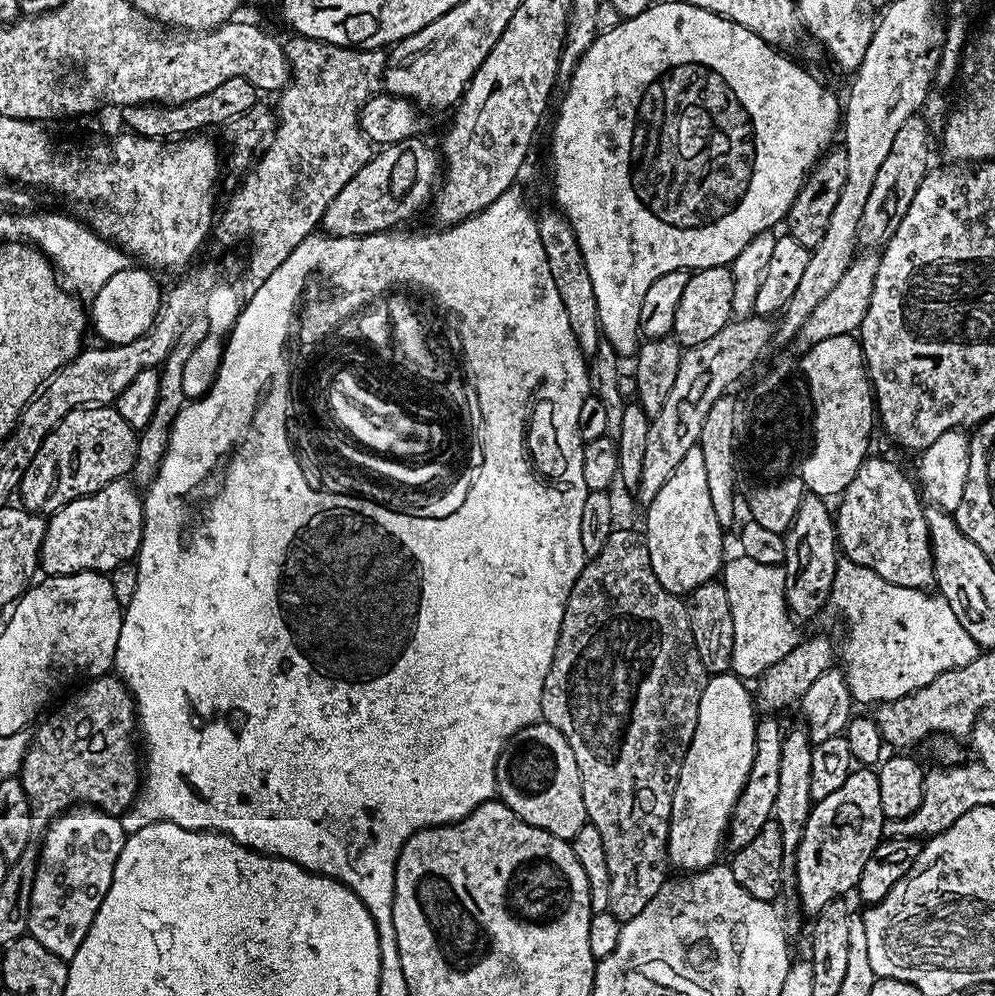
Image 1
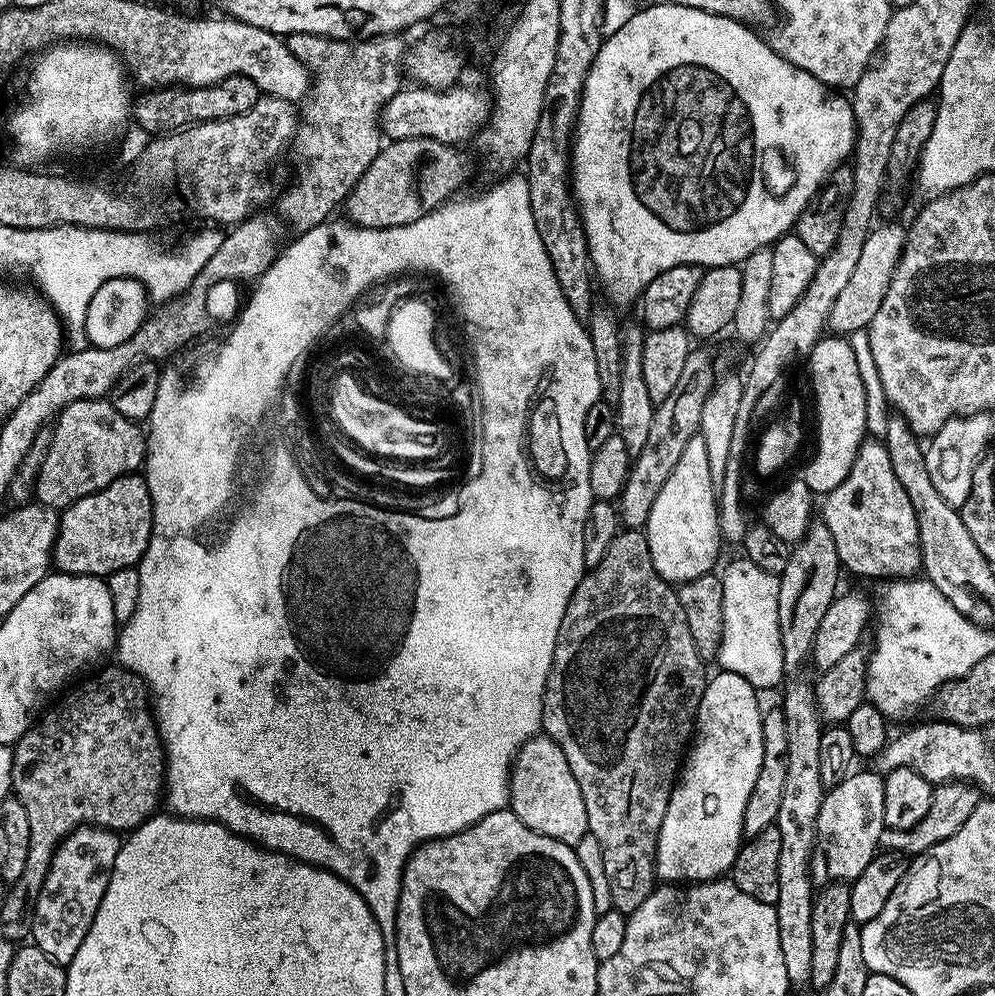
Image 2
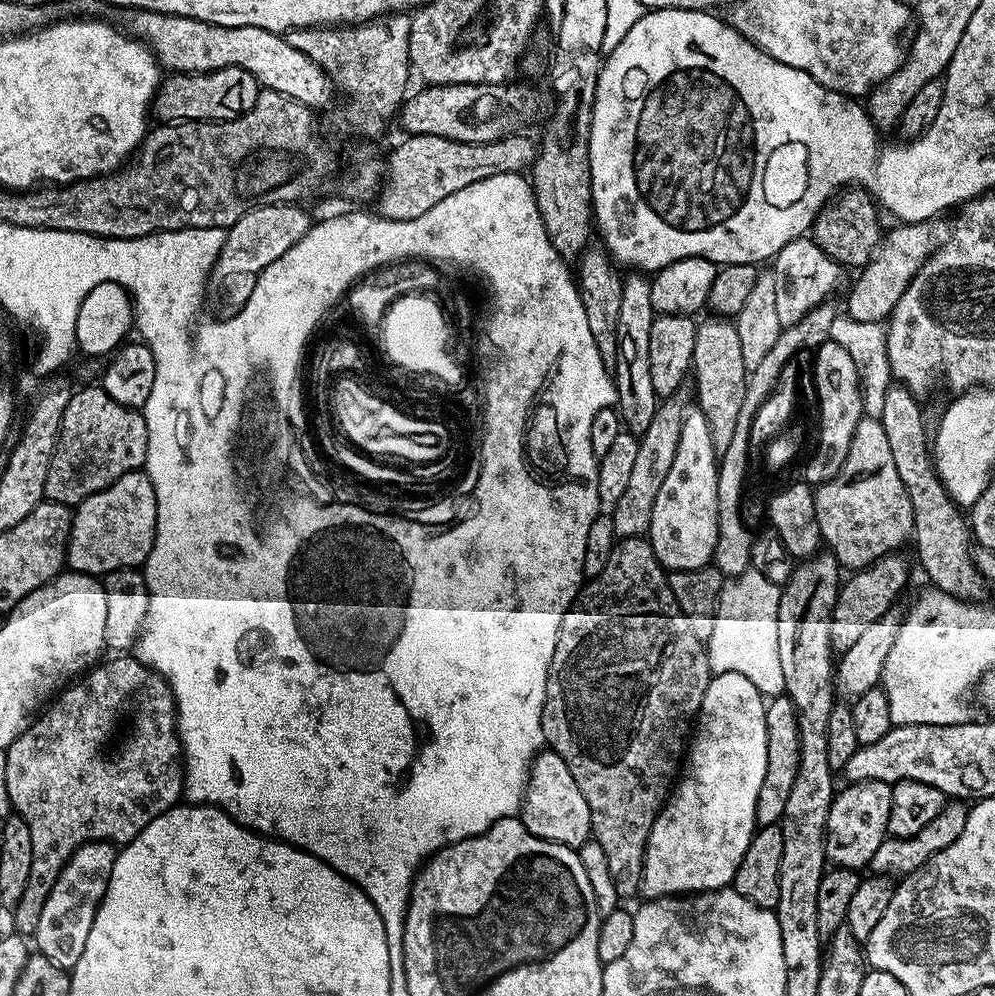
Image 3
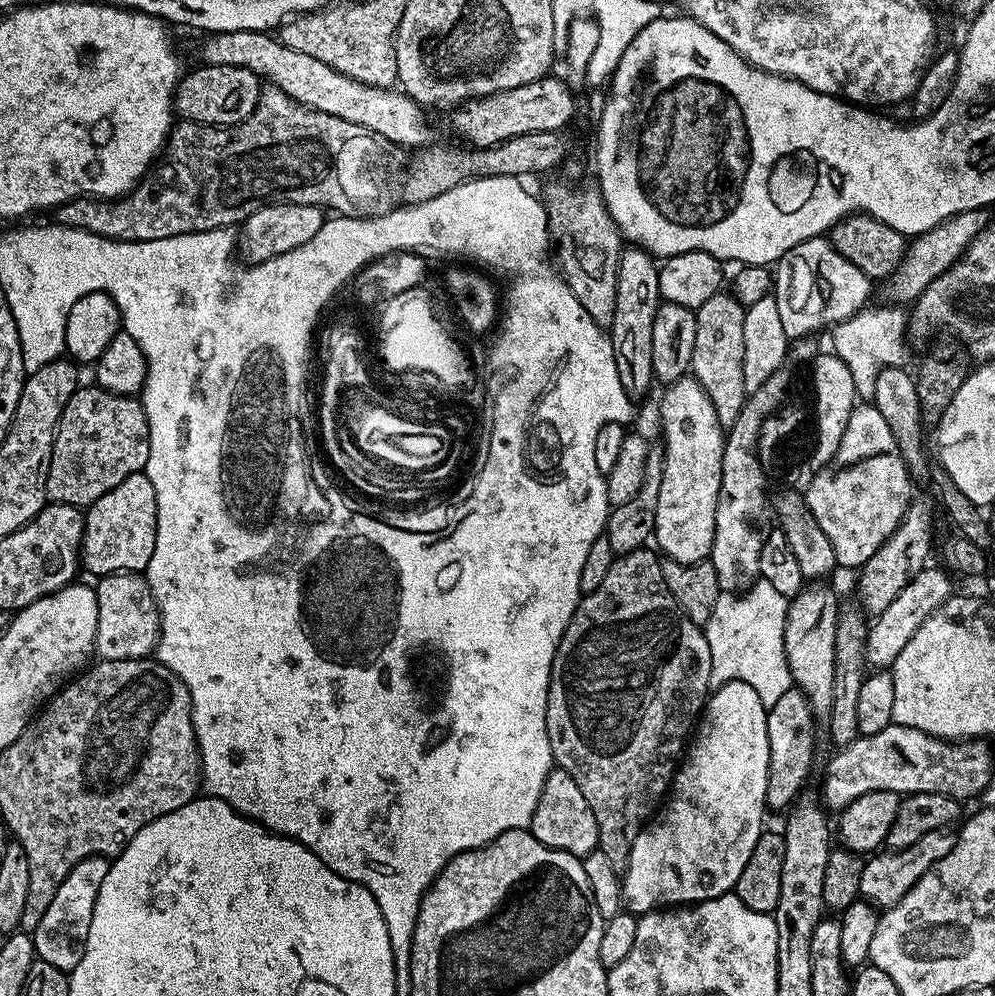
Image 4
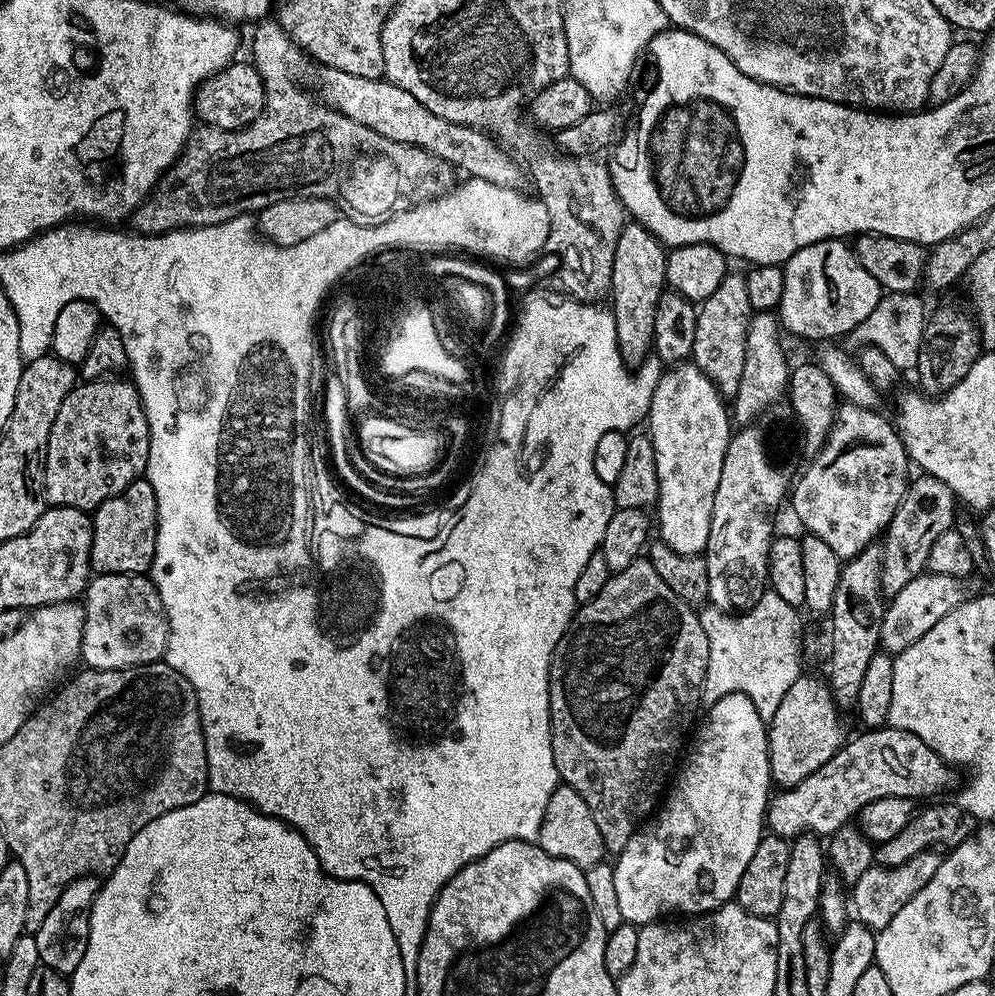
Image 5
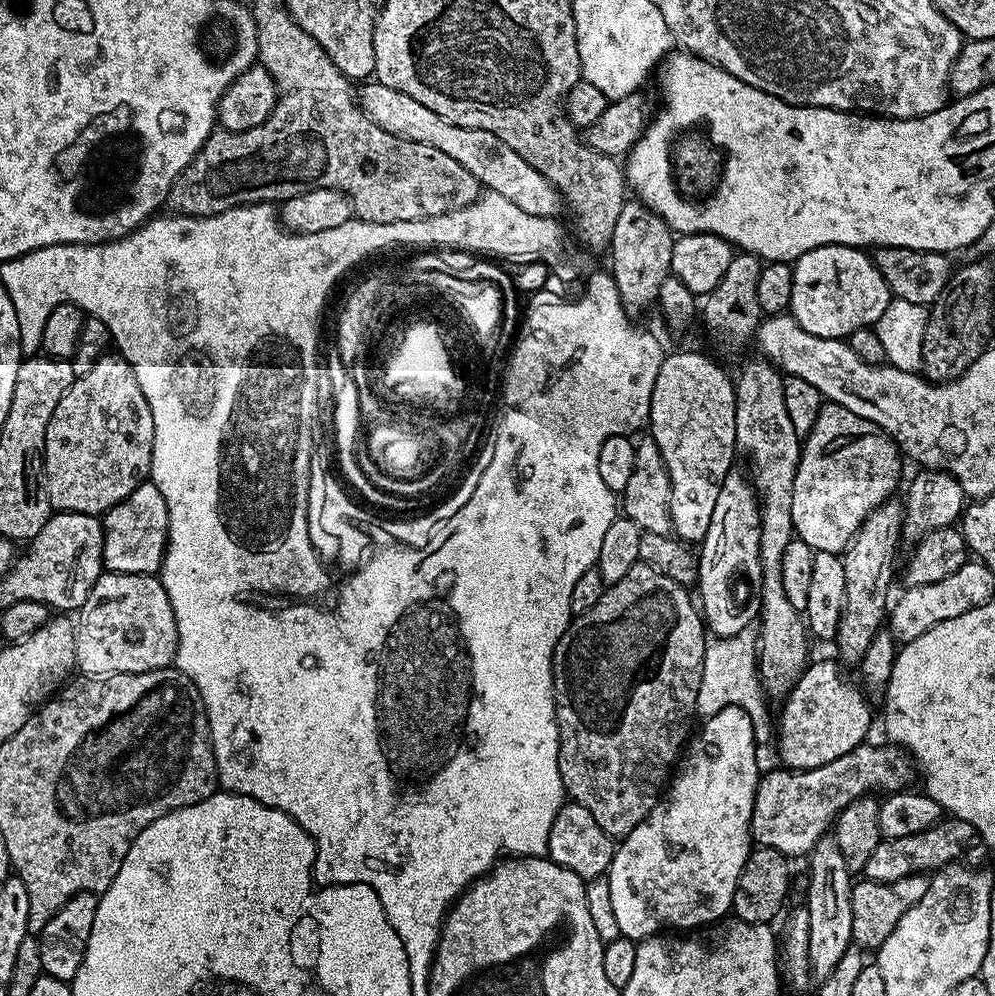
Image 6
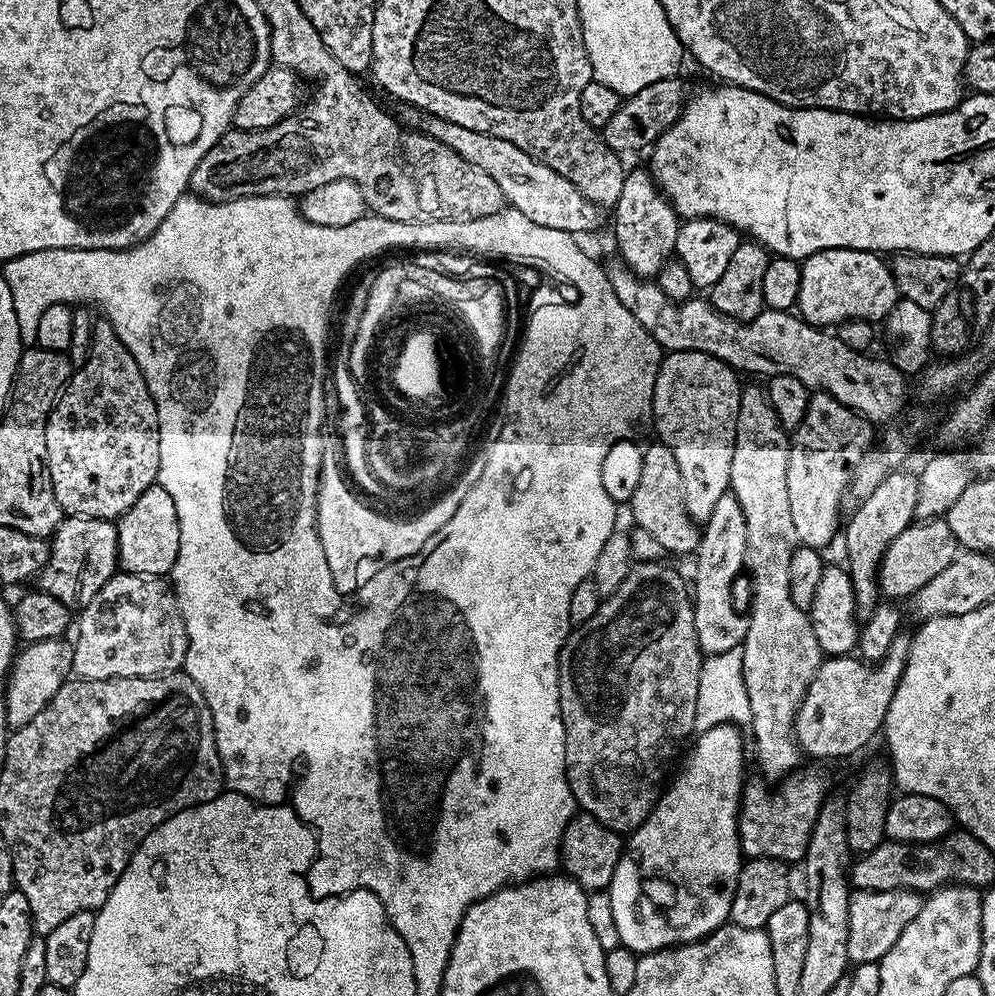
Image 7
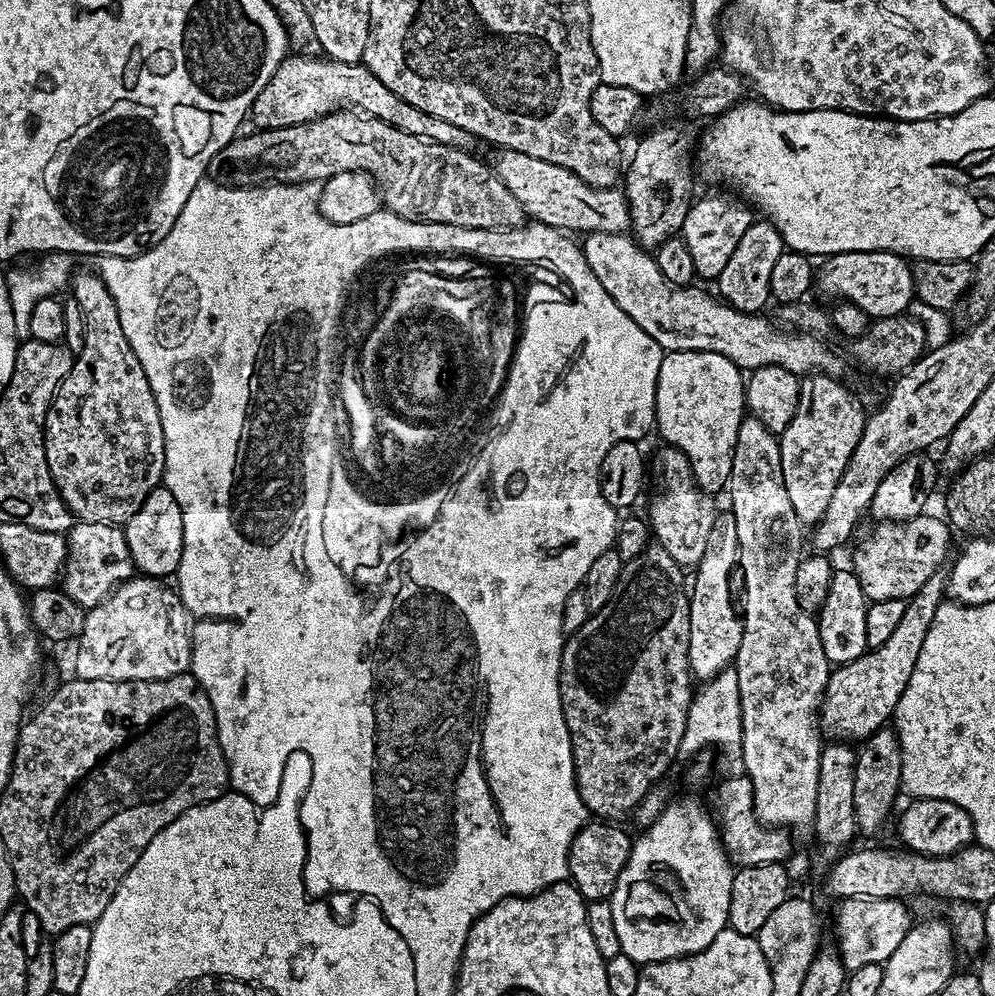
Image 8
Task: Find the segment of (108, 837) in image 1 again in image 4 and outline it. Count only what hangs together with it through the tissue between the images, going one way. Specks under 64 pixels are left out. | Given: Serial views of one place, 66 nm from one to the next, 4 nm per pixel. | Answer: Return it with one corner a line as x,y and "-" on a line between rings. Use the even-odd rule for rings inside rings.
88,856
70,874
66,874
66,882
58,886
58,894
50,901
46,914
42,914
42,922
38,922
35,932
31,933
39,959
50,962
50,966
58,966
63,972
71,973
78,966
84,953
86,938
90,934
90,918
94,918
94,902
98,898
98,890
102,890
102,882
106,882
109,861
103,856

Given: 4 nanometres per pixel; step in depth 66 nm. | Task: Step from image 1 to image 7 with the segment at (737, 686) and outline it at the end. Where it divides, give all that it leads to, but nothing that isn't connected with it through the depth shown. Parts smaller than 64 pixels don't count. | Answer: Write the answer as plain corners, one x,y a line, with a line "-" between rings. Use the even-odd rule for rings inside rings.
719,724
710,730
699,733
695,737
696,745
688,752
688,761
680,768
676,781
667,785
666,791
652,807
652,812
645,818
644,825
627,837
626,847
620,855
618,866
614,870
611,886
606,890
610,898
610,906
614,906
614,922
618,925
618,938
623,947
631,952
643,954
657,952
663,948
674,948
678,944
693,944
711,934
716,928
722,927
732,915
732,899
738,882
738,874
742,867
742,853
740,851
740,830
738,817
740,815
740,794
744,790
746,775
744,776
744,740
740,737
741,729
734,724

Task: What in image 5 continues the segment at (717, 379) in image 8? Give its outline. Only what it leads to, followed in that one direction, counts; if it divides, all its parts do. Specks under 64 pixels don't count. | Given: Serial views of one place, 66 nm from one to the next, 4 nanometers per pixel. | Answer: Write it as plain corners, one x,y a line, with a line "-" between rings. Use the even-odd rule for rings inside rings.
685,362
669,367
667,371
661,375
660,380
656,384
654,394
652,395
650,406
648,407
646,425
647,424
648,428
646,428
646,432
647,435
652,438
654,462
658,470
658,494
660,495
660,499
655,505
654,512
660,515
660,524
658,520
658,532
660,528
659,539
666,546
670,546
670,550
678,550
678,554
690,554
691,556
701,555
710,538
710,518
714,514
714,494
718,494
718,482
722,479
722,461
726,458
726,446
730,442
734,431
734,424
730,419
729,405
726,403
725,397
721,396
720,391
714,386
714,382
710,382
710,378
706,378
706,374
702,374
702,370
699,366
691,362

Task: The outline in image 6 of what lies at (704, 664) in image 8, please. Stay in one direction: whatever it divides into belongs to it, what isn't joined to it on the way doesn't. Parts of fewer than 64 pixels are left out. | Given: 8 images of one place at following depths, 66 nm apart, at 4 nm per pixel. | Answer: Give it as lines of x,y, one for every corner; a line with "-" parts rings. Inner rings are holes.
732,470
728,473
728,476
726,479
722,482
722,486
718,490
718,502
716,505
714,505
714,514
710,518
710,530
706,530
706,538
702,543
699,545
698,548
698,559
700,561
700,575
698,577
698,589
700,588
700,600
698,596
698,604
699,607
702,609
702,619
707,625
709,629
712,628
717,637
721,636
737,636
740,632
745,631
749,627
748,623
753,623
754,620
754,612
752,609
752,612
748,608
739,608
738,605
736,605
736,596
734,593
732,593
732,583
735,582
736,576
740,576
745,572
746,575
749,576
750,579
752,579
752,582
759,581
760,578
760,502
758,499
758,493
755,488
752,486
751,479
747,475
744,476
742,473
738,472
738,470

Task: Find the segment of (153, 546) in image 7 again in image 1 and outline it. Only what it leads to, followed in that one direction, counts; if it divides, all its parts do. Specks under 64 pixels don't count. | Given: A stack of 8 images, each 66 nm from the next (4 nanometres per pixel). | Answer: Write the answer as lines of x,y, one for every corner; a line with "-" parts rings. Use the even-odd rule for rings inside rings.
121,478
102,486
93,496
83,496
47,517
46,534
40,547
39,571
48,576
69,576
79,572
110,574
118,566
135,561
144,537
144,502
142,492
131,479

